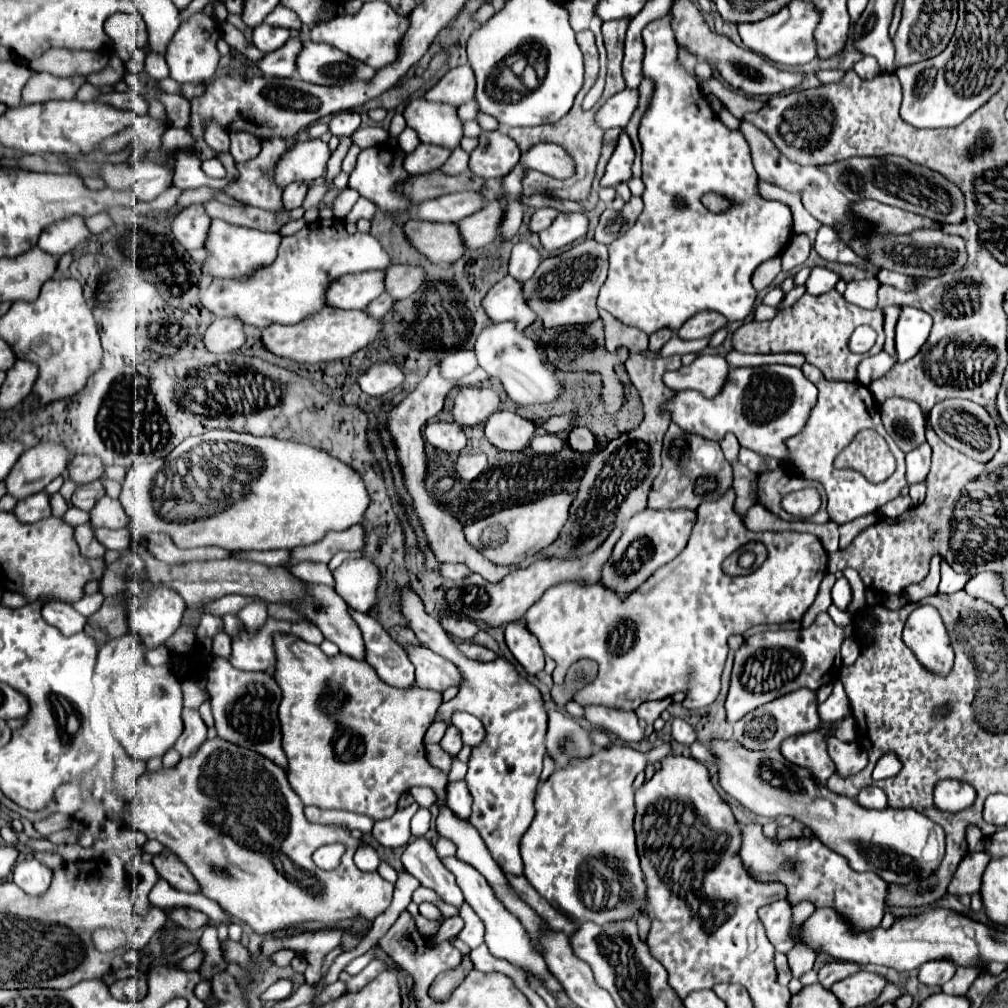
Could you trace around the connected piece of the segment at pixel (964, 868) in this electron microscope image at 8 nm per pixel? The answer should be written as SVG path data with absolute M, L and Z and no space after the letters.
M969 853L967 859L963 859L955 871L955 879L951 879L949 893L951 895L965 895L965 893L977 893L981 875L987 867L987 855L985 853Z

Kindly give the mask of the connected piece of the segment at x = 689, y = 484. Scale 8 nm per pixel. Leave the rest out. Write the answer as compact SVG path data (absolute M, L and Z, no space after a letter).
M673 423L669 425L663 439L663 467L655 477L649 491L649 509L691 509L695 511L703 501L715 501L723 497L733 485L733 471L729 461L723 457L719 443L699 439L697 435L687 435L679 431Z

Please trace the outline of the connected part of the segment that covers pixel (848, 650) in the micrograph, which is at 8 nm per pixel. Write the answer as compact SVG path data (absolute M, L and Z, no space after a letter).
M845 639L843 647L841 647L841 657L845 665L853 665L855 659L859 657L859 643L853 639Z

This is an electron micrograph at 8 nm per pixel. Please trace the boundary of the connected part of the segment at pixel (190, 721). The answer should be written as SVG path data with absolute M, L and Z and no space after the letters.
M185 709L183 711L183 723L185 723L185 729L183 729L183 735L175 743L175 749L179 751L181 757L189 757L207 739L207 733L205 733L205 723L197 711Z

